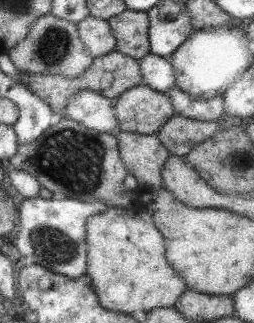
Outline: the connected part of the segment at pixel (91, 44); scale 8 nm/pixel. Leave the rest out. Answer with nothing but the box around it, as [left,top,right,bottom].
[76,16,115,57]

